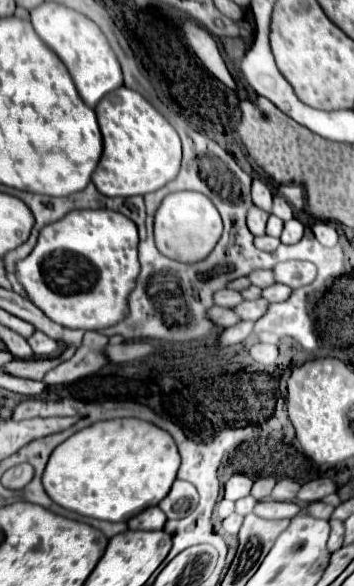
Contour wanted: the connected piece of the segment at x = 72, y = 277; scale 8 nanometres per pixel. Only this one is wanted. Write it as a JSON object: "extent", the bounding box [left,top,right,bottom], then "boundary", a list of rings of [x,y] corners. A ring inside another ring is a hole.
{"extent":[17,209,139,331],"boundary":[[[109,209],[69,211],[63,219],[47,225],[39,233],[35,249],[17,263],[17,275],[29,293],[29,299],[55,323],[69,329],[95,331],[111,327],[127,315],[127,297],[139,275],[137,261],[137,225],[125,215]]]}

